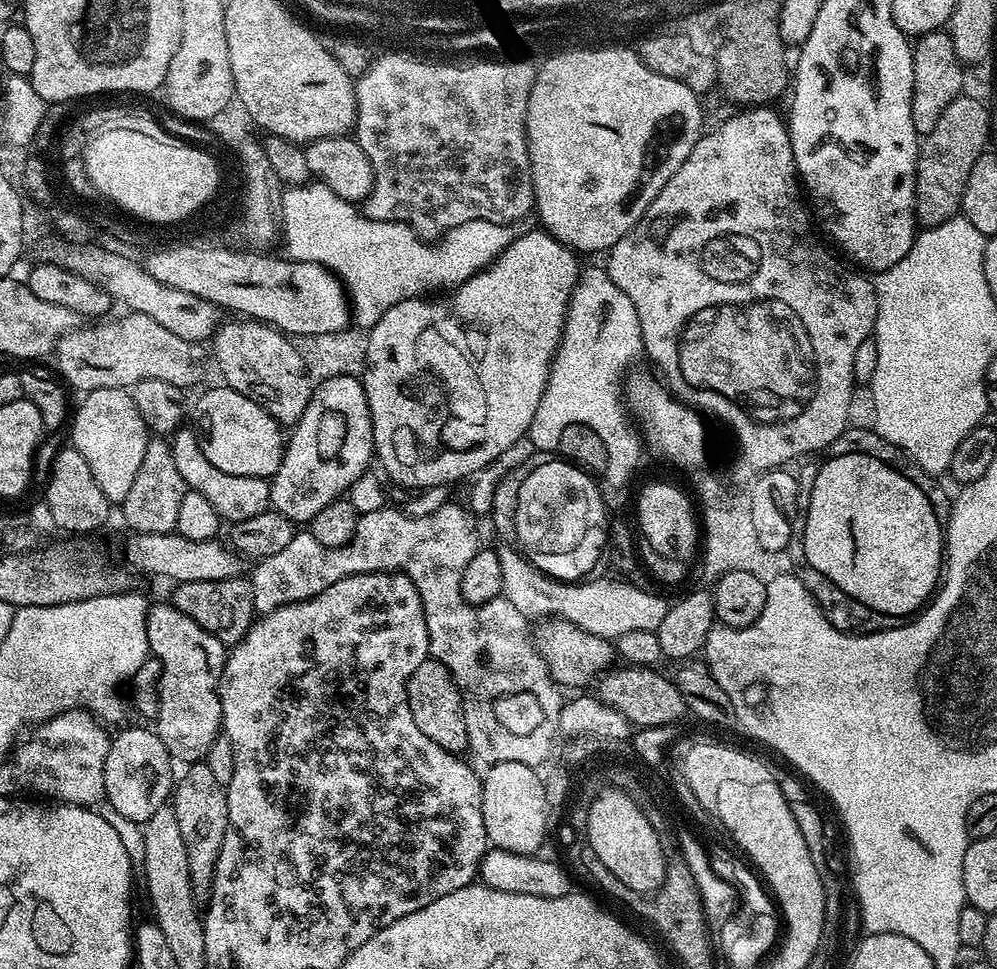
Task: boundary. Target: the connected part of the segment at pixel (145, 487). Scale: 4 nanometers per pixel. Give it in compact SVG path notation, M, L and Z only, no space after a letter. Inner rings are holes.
M164 438L149 439L146 455L142 457L142 466L134 478L130 494L126 494L122 511L124 520L132 527L133 533L166 534L175 532L178 522L178 506L182 502L186 489L182 474L174 466L171 443Z

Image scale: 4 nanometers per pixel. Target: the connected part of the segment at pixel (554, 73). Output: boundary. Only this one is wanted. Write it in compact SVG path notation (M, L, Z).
M577 46L569 52L560 52L552 56L536 69L534 86L530 90L530 102L526 110L526 134L528 135L528 153L530 154L530 170L534 182L534 198L536 199L535 215L540 215L543 231L549 232L558 242L562 242L573 252L607 253L624 237L642 218L642 214L654 202L658 190L670 182L670 178L686 162L690 150L700 141L705 131L704 112L700 109L697 90L691 83L683 84L674 78L666 78L666 74L658 74L644 65L641 53L635 47L630 48L598 48L599 46Z

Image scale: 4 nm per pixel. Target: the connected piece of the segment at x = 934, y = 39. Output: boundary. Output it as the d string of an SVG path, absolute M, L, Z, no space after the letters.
M947 31L926 32L915 37L912 44L910 63L914 66L914 82L912 83L912 121L917 134L926 134L938 126L938 118L942 118L942 110L954 102L954 98L962 95L965 65L961 64L958 54L954 54L954 42Z

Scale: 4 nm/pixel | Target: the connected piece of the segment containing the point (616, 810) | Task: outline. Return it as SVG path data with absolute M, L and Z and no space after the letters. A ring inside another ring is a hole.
M603 791L597 793L589 806L587 836L587 847L594 850L598 862L602 862L602 866L606 866L606 870L610 870L610 874L614 874L614 878L633 894L640 888L653 888L660 883L663 868L660 868L656 838L645 824L644 817L622 796Z

